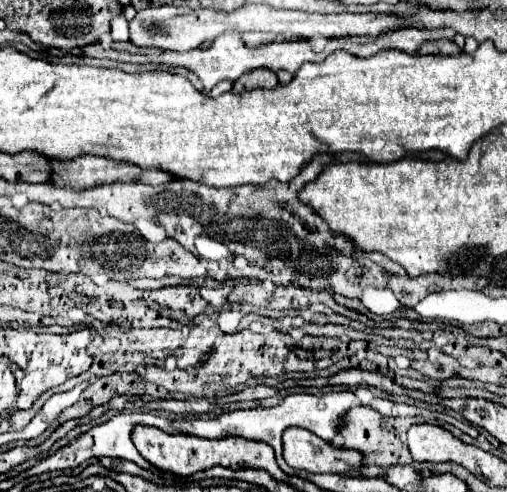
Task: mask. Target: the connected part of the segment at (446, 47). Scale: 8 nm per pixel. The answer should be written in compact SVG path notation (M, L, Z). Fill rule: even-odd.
M431 41L423 43L421 55L459 55L461 49L453 41Z

